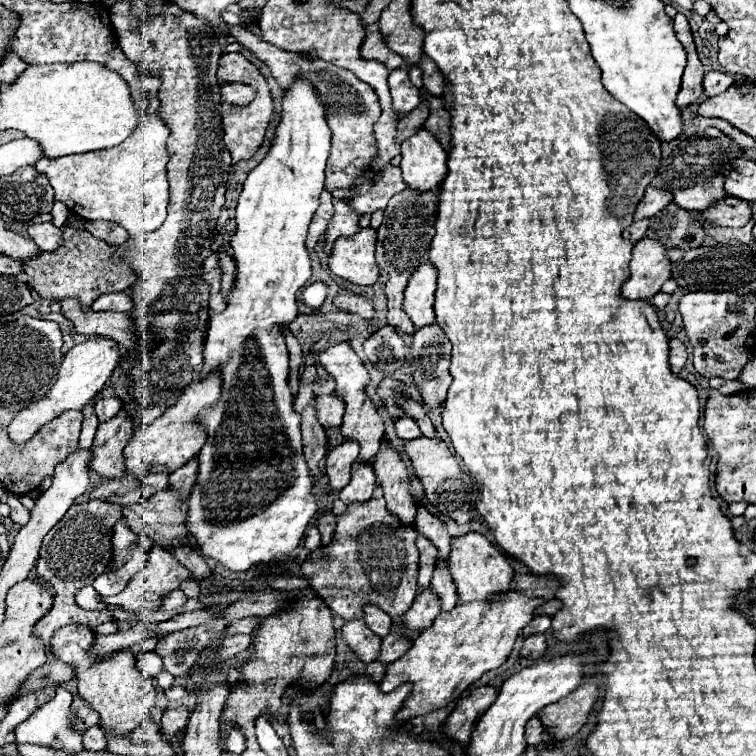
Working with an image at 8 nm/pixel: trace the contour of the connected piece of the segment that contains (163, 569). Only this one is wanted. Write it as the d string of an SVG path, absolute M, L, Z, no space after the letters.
M154 544L150 548L148 554L148 564L128 582L128 586L124 588L124 592L104 598L106 604L118 604L124 610L132 610L132 612L142 612L142 610L158 610L160 608L160 600L174 588L180 588L180 580L184 578L192 578L190 572L186 570L186 566L174 556L172 548L160 548L160 544Z

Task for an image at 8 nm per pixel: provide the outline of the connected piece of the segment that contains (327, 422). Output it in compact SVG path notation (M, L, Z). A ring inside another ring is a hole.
M336 394L328 396L318 396L316 398L316 408L318 408L318 420L324 428L330 426L340 426L342 416L344 416L344 400L340 400Z

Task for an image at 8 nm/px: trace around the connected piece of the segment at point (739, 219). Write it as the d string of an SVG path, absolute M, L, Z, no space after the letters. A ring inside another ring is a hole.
M726 198L720 204L714 204L712 208L702 212L702 220L714 224L714 226L744 226L748 220L752 220L752 204L740 198Z

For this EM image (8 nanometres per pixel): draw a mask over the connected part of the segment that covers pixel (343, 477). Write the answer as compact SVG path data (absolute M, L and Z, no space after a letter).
M344 440L328 452L326 474L330 478L332 490L342 490L350 482L350 468L358 458L358 450L360 446L356 444L356 440Z

